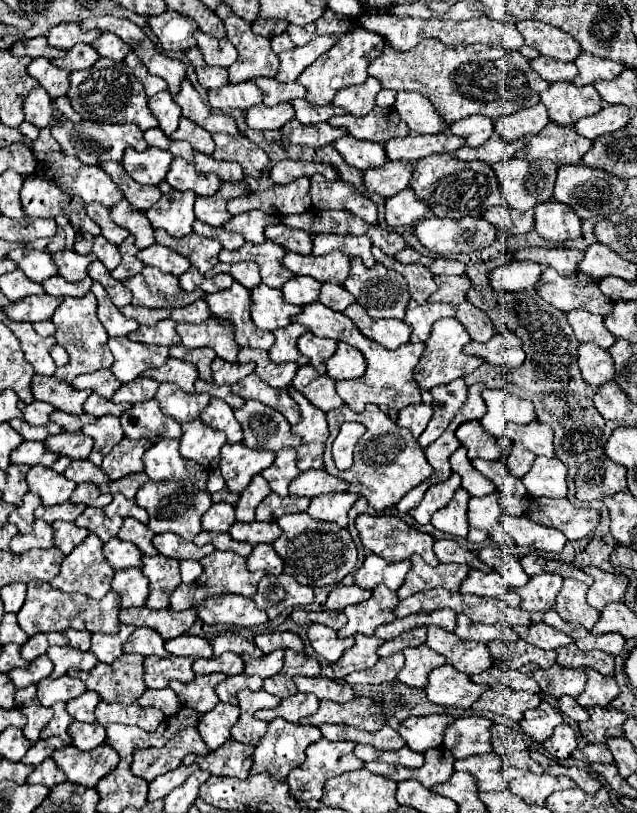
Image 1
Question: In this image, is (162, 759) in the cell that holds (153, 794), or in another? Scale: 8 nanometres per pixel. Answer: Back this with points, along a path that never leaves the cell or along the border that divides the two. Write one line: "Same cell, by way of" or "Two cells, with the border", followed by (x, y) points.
Two cells, with the border (148, 783), (153, 782), (153, 780), (155, 780), (155, 778), (158, 778), (159, 776), (167, 774), (167, 772), (175, 771), (179, 766), (182, 765)

